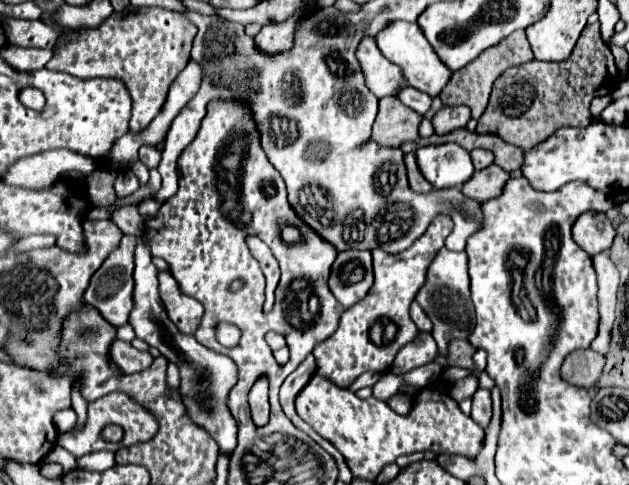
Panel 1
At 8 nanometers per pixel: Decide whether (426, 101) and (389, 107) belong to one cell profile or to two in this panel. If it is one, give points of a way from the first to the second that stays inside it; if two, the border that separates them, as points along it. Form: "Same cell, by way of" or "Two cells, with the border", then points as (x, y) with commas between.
Two cells, with the border (398, 97), (402, 104), (405, 104), (406, 106), (408, 106), (408, 108), (412, 108), (412, 110), (415, 111)

